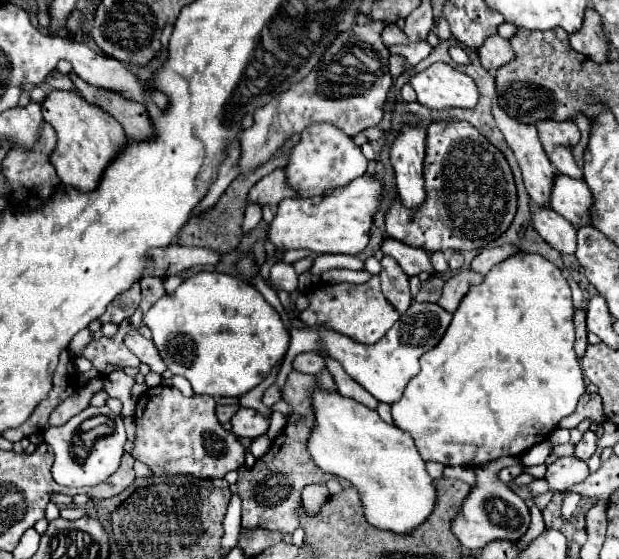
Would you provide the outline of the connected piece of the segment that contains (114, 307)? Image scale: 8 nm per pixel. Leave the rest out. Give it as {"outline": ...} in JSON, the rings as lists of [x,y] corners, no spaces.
{"outline":[[[133,283],[133,287],[121,295],[117,295],[117,299],[113,299],[113,303],[109,303],[107,311],[99,317],[101,323],[121,323],[123,319],[127,319],[129,315],[135,313],[135,309],[139,307],[141,295],[139,295],[139,283]]]}

